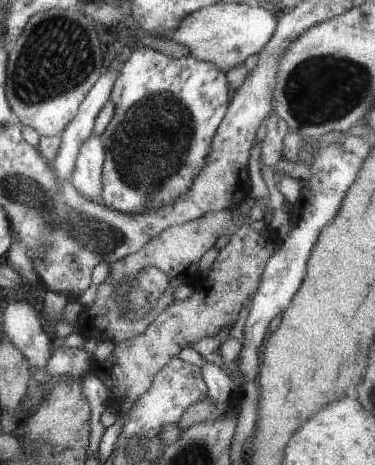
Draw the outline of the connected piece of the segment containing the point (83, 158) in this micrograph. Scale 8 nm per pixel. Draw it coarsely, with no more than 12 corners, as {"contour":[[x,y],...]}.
{"contour":[[101,136],[80,148],[70,183],[100,204],[105,147]]}

